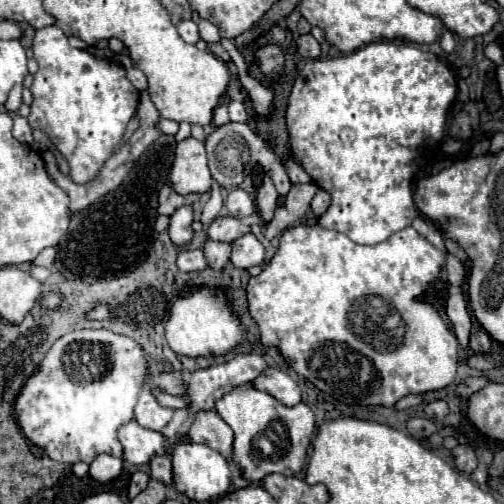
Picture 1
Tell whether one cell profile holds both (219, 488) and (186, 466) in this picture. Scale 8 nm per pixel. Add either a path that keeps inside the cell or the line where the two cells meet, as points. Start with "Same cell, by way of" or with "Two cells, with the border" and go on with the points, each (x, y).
Same cell, by way of (205, 485), (185, 469)

